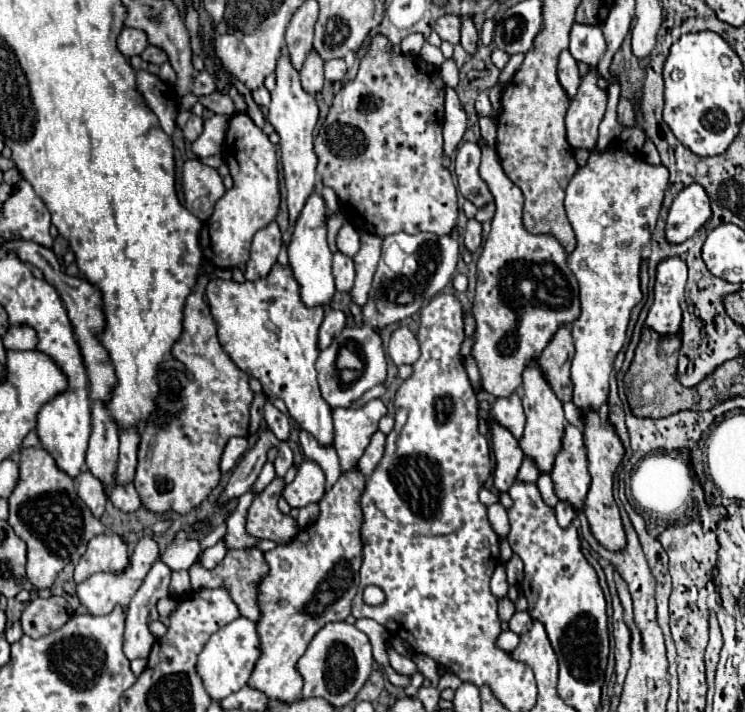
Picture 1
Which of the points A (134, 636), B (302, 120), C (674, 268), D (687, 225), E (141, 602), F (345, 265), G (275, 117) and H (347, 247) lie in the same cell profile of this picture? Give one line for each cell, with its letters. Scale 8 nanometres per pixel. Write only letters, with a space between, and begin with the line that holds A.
A E
B G
C
D
F
H

